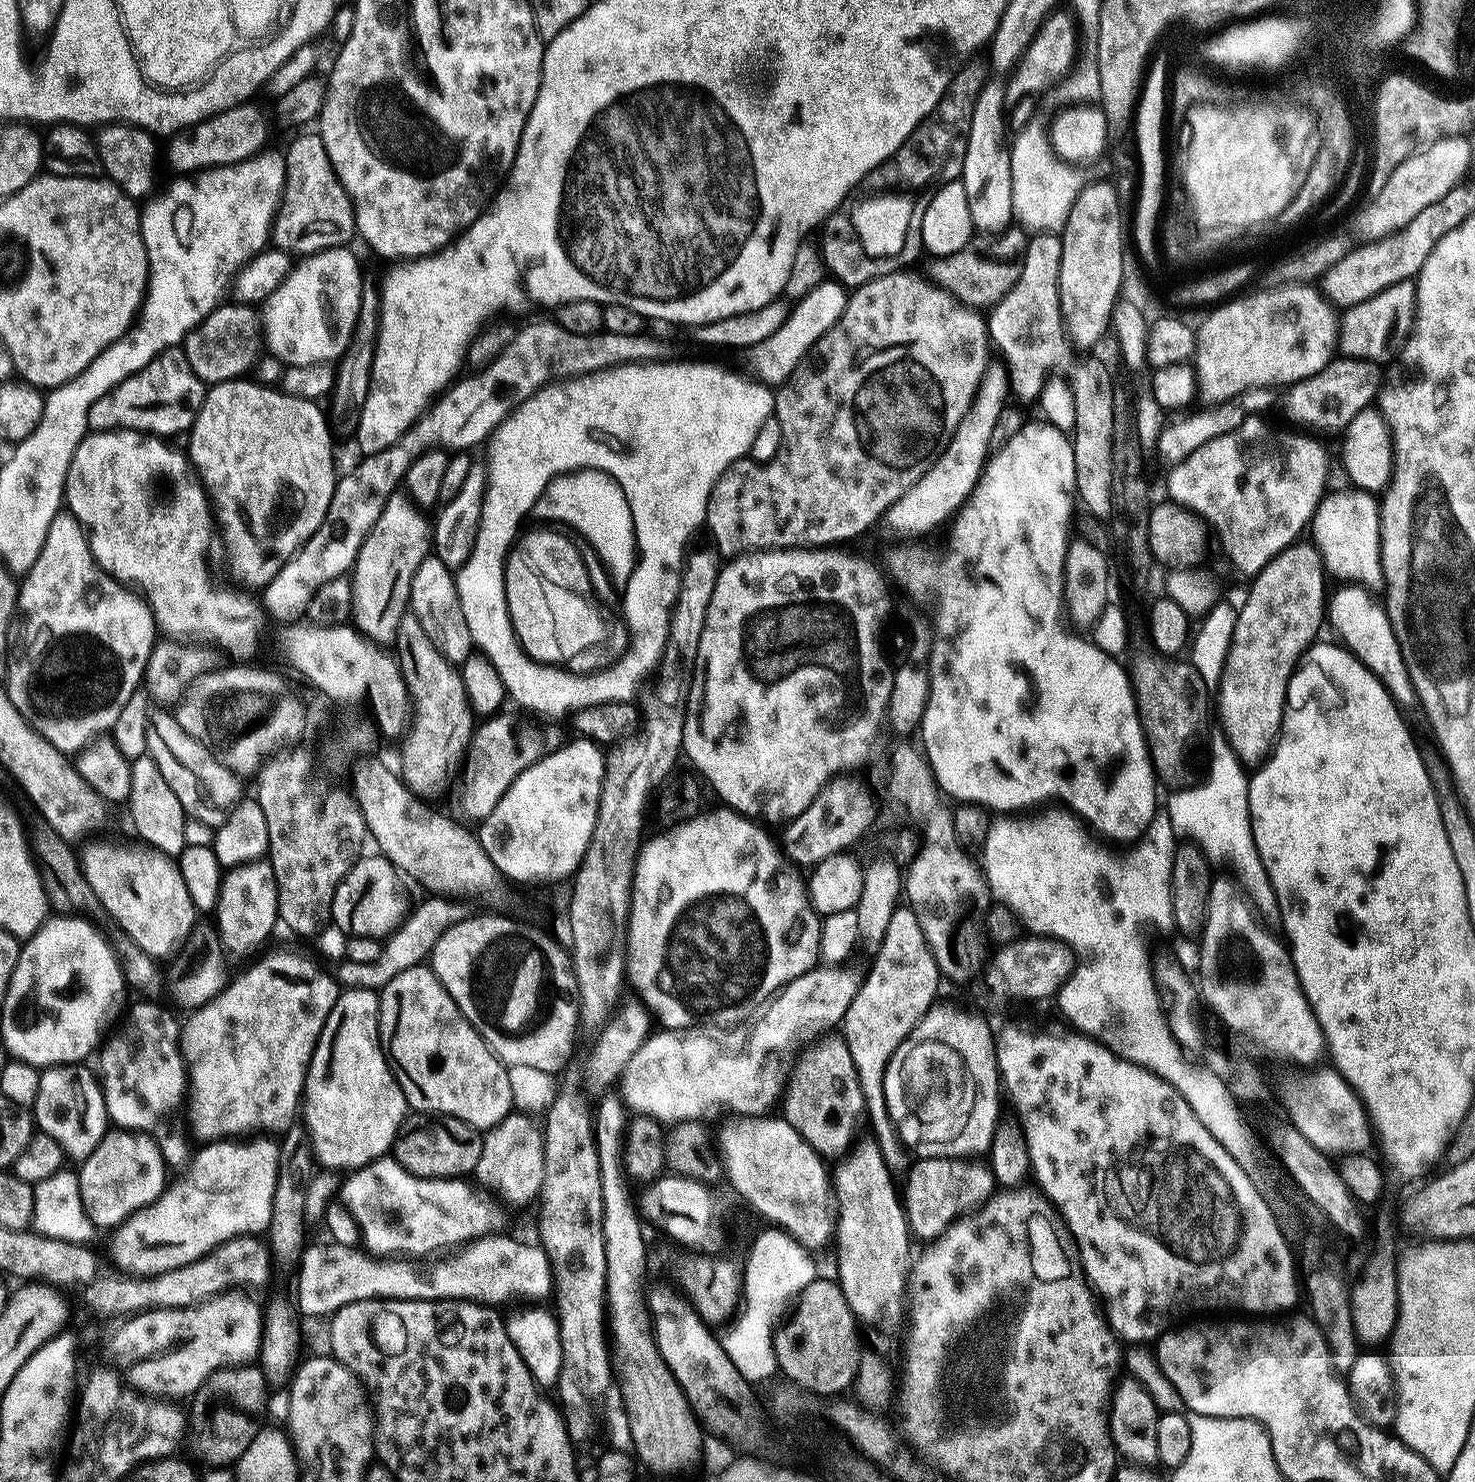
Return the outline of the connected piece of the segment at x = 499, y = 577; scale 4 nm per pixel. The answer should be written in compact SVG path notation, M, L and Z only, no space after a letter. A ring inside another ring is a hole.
M645 362L643 364L616 364L612 368L585 371L583 374L580 374L584 376L578 377L577 380L564 380L561 384L549 382L545 384L543 388L537 388L532 395L523 397L523 399L521 399L519 403L513 407L512 411L509 412L507 418L496 426L496 431L492 433L490 439L487 441L486 449L488 448L488 460L486 459L486 487L484 490L484 505L482 506L480 529L476 535L474 550L470 554L470 558L455 573L456 589L458 590L460 601L462 602L462 612L466 614L466 626L470 626L470 634L472 635L473 645L476 645L477 647L482 646L481 649L486 654L489 652L518 652L518 654L516 654L516 656L518 656L518 660L524 660L524 668L528 668L528 670L522 670L518 664L499 664L496 669L502 678L507 695L511 697L511 699L513 696L513 698L516 699L522 707L529 708L532 712L564 712L567 708L572 708L571 710L580 710L585 706L608 706L613 702L628 702L633 699L631 696L635 694L636 687L640 684L640 679L642 679L648 671L649 675L649 673L651 673L660 663L660 656L664 652L664 643L668 640L668 623L672 617L672 608L676 605L676 595L680 589L680 571L684 569L686 549L689 547L689 545L687 546L688 539L695 534L696 527L698 527L699 524L701 527L701 525L705 523L708 515L708 499L710 498L710 494L714 490L714 486L718 482L718 478L722 475L722 473L727 470L729 466L735 462L735 460L745 459L745 457L751 453L754 438L758 438L758 430L762 430L762 422L769 420L770 410L775 409L776 407L776 398L770 391L769 385L761 384L755 379L747 378L748 380L743 380L738 373L727 372L726 369L719 368L716 364L672 363L673 362ZM538 532L556 534L556 536L560 536L562 540L566 540L566 542L574 548L574 552L576 552L576 556L578 556L578 560L580 560L580 564L582 564L582 568L584 568L584 570L582 570L582 572L584 572L584 580L586 580L584 592L588 594L588 598L590 598L590 602L592 602L594 612L598 612L598 614L622 614L622 618L624 618L624 620L632 620L632 622L630 622L632 626L640 626L640 636L638 636L636 648L632 648L632 652L602 652L602 654L594 652L594 658L596 658L594 662L586 662L586 654L588 654L588 652L560 652L560 638L558 638L558 630L554 630L554 618L552 618L550 608L548 608L548 604L546 604L546 600L544 600L544 594L542 594L540 582L532 576L532 568L528 568L530 564L524 564L524 560L530 560L530 552L528 552L528 550L522 550L522 544L524 544L524 540L526 540L526 538L530 538L532 534L538 534ZM532 652L560 652L560 656L558 656L558 658L538 658L538 656L534 656Z

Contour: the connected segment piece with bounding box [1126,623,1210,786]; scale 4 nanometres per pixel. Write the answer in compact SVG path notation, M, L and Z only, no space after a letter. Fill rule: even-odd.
M1133 623L1130 628L1130 653L1132 661L1126 664L1126 671L1132 685L1132 695L1136 697L1136 712L1140 715L1140 725L1144 731L1144 741L1148 743L1148 757L1152 759L1152 770L1161 781L1172 786L1180 786L1189 779L1190 773L1182 770L1182 749L1186 746L1186 738L1194 736L1194 726L1198 726L1199 720L1209 718L1208 692L1210 686L1198 674L1196 667L1190 662L1184 662L1176 658L1161 656L1152 647L1152 641L1143 623Z

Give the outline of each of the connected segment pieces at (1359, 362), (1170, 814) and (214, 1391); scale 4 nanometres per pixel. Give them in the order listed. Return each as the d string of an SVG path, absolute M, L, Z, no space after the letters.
M1336 358L1329 362L1320 372L1315 372L1310 378L1298 380L1287 389L1288 397L1284 400L1284 412L1293 420L1296 425L1304 430L1317 428L1320 432L1339 433L1363 408L1369 407L1373 403L1378 392L1378 372L1371 363L1359 358Z
M1227 742L1219 743L1212 748L1212 761L1208 764L1208 777L1204 784L1197 788L1184 786L1173 791L1176 793L1168 800L1166 815L1173 829L1181 837L1190 838L1191 843L1200 847L1213 865L1229 864L1232 867L1231 875L1238 881L1251 907L1269 925L1276 926L1280 924L1280 907L1270 878L1262 866L1262 858L1254 846L1252 819L1248 816L1249 777L1246 772L1244 776L1246 768L1236 759L1236 751Z
M251 1363L220 1368L190 1397L192 1409L186 1412L188 1448L204 1466L232 1466L254 1442L258 1424L248 1412L256 1412L264 1404L266 1381L259 1367Z

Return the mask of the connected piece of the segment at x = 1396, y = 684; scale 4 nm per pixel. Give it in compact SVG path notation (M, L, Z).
M1342 586L1336 593L1331 593L1330 599L1326 604L1326 620L1337 632L1339 643L1347 648L1353 656L1360 659L1360 663L1376 675L1376 679L1381 684L1388 680L1384 689L1393 698L1400 697L1402 692L1406 694L1412 692L1412 679L1407 672L1406 662L1402 658L1400 644L1396 640L1396 635L1392 629L1392 623L1388 617L1385 605L1380 604L1371 596L1373 594L1364 586Z

